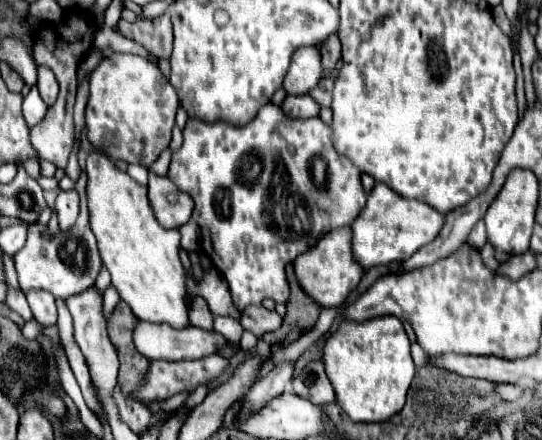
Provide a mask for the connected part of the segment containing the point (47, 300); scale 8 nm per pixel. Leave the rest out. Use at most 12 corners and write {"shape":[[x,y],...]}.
{"shape":[[49,291],[25,293],[35,319],[43,325],[57,323],[55,297]]}

